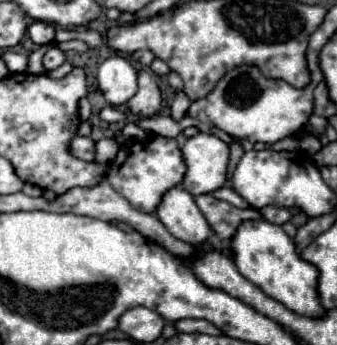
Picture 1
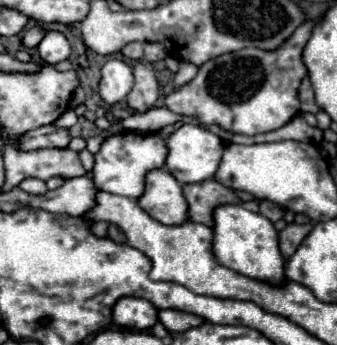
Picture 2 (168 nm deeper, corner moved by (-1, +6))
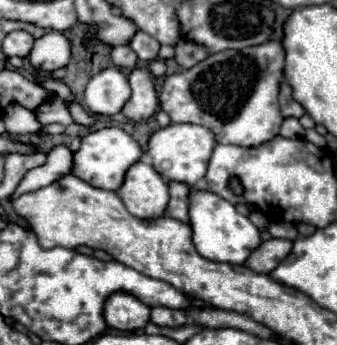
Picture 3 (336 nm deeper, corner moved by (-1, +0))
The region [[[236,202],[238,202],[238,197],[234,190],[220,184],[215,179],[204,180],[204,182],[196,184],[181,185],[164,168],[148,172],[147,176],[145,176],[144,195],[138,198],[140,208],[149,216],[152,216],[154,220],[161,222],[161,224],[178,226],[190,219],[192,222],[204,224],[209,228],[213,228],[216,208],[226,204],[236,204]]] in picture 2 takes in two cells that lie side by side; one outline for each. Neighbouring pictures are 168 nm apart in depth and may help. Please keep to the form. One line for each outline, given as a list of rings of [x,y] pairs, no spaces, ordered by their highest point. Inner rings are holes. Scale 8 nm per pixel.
[[[163,169],[152,170],[145,176],[144,195],[138,205],[161,224],[178,226],[189,219],[183,185]]]
[[[215,179],[196,184],[183,185],[186,210],[192,222],[213,228],[216,208],[226,204],[236,204],[238,197],[233,189],[220,184]]]

